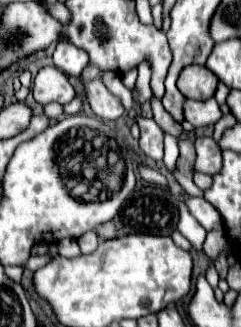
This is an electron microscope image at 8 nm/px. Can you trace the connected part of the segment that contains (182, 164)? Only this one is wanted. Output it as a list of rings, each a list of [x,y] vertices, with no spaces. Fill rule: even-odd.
[[[195,130],[189,132],[189,138],[179,141],[178,162],[174,168],[174,178],[178,180],[178,184],[190,194],[190,196],[202,196],[202,190],[192,182],[192,172],[194,172],[194,165],[196,159],[196,151],[194,140],[196,138]]]

